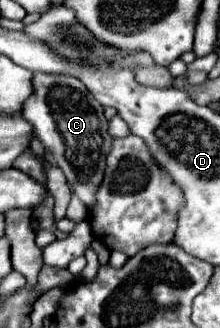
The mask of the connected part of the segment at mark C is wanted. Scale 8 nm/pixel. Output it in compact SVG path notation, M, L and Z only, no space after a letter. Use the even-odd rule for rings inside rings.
M36 72L32 98L24 102L22 114L34 126L34 134L44 144L46 152L54 156L56 166L64 172L72 194L78 196L86 208L90 208L102 184L106 156L110 154L114 140L108 134L108 120L104 116L102 104L96 102L90 90L74 76Z

